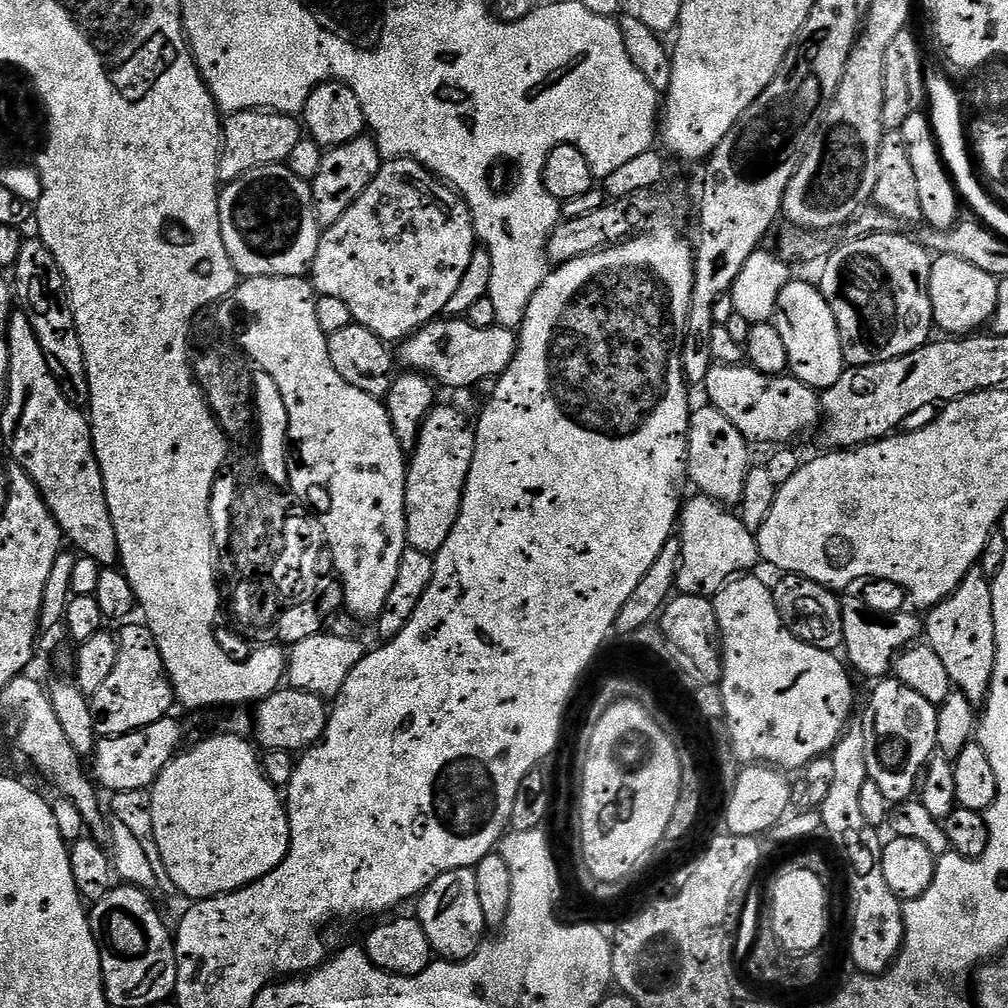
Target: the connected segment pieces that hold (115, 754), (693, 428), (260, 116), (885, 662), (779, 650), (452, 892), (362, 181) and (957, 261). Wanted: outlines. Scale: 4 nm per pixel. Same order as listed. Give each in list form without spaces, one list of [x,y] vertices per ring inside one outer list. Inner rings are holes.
[[[166,715],[158,722],[150,722],[150,726],[142,726],[142,730],[97,739],[96,748],[90,757],[91,779],[101,789],[109,788],[109,793],[112,794],[126,790],[151,789],[164,767],[177,756],[185,743],[183,726],[172,719],[171,715]]]
[[[697,407],[690,418],[688,431],[688,480],[696,483],[697,493],[709,496],[725,506],[739,505],[742,489],[746,487],[746,474],[750,467],[748,461],[749,441],[716,408]]]
[[[259,108],[231,113],[222,124],[221,181],[236,180],[258,166],[287,161],[290,150],[298,146],[300,139],[302,139],[302,124],[295,115],[287,112],[269,112]]]
[[[856,596],[843,597],[842,626],[844,627],[843,651],[848,651],[846,660],[853,669],[857,668],[864,676],[884,678],[893,671],[897,656],[922,636],[922,620],[915,611],[908,612],[875,612],[868,608],[864,600]]]
[[[741,574],[728,581],[724,585],[722,591],[717,592],[712,600],[714,610],[718,614],[718,626],[720,627],[720,637],[722,638],[722,650],[724,651],[724,665],[722,666],[722,674],[718,681],[720,693],[718,699],[722,709],[723,723],[728,723],[728,736],[732,746],[732,755],[737,761],[743,762],[748,766],[768,765],[775,766],[780,770],[789,770],[788,768],[796,768],[802,770],[812,761],[815,756],[827,756],[832,751],[832,747],[840,741],[840,737],[844,735],[849,727],[848,719],[852,716],[852,707],[856,704],[856,692],[852,689],[852,680],[848,677],[849,669],[846,667],[843,659],[839,660],[836,652],[827,652],[826,650],[818,650],[814,646],[810,646],[806,642],[802,642],[790,629],[782,622],[782,618],[778,614],[778,606],[776,605],[776,597],[773,589],[768,588],[762,581],[756,577],[756,574]]]
[[[473,869],[444,872],[425,892],[420,893],[418,903],[415,919],[420,921],[422,930],[426,930],[426,938],[430,938],[430,946],[437,957],[459,962],[468,960],[478,951],[486,936],[486,925],[478,898],[478,878]]]
[[[368,134],[325,151],[322,166],[318,166],[318,174],[310,182],[314,194],[314,210],[321,229],[334,226],[334,222],[338,222],[338,218],[342,218],[342,214],[346,214],[346,210],[358,202],[362,190],[374,182],[374,174],[378,174],[381,163],[382,157],[376,141]]]
[[[936,256],[932,262],[932,273],[928,283],[928,293],[932,303],[932,318],[941,333],[960,338],[965,334],[975,333],[991,321],[998,306],[997,277],[986,274],[986,270],[978,270],[978,266],[970,266],[970,262],[962,262],[962,258],[953,256]]]

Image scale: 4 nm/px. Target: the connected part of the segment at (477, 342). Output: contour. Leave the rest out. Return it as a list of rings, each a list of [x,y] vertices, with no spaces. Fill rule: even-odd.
[[[437,318],[412,332],[398,348],[398,360],[409,372],[418,372],[437,385],[472,388],[483,380],[495,381],[516,353],[517,333],[511,328],[479,328],[467,318]]]

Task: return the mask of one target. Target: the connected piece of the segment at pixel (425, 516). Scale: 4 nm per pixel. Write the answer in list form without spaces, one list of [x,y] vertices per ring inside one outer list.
[[[442,404],[433,407],[420,427],[420,437],[411,453],[406,478],[408,547],[429,554],[442,550],[442,542],[450,538],[450,530],[454,530],[454,522],[458,522],[476,445],[473,421],[468,421],[466,413]]]

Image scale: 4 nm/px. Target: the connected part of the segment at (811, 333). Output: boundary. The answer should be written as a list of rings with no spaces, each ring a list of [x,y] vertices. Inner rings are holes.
[[[800,278],[790,281],[782,290],[782,294],[778,294],[774,323],[786,345],[791,375],[797,380],[811,388],[823,390],[834,386],[834,382],[842,378],[846,365],[838,326],[834,322],[834,314],[826,298],[815,283],[807,284]]]

